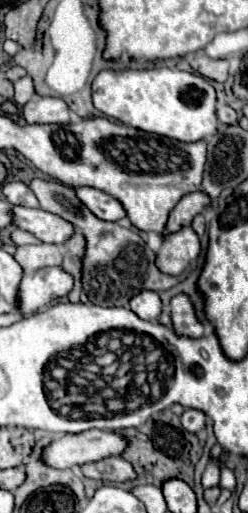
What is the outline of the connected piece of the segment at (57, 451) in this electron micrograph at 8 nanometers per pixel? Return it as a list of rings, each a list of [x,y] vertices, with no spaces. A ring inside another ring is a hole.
[[[87,430],[79,434],[63,434],[41,452],[41,460],[51,468],[73,468],[105,456],[119,456],[127,440],[119,432]]]

